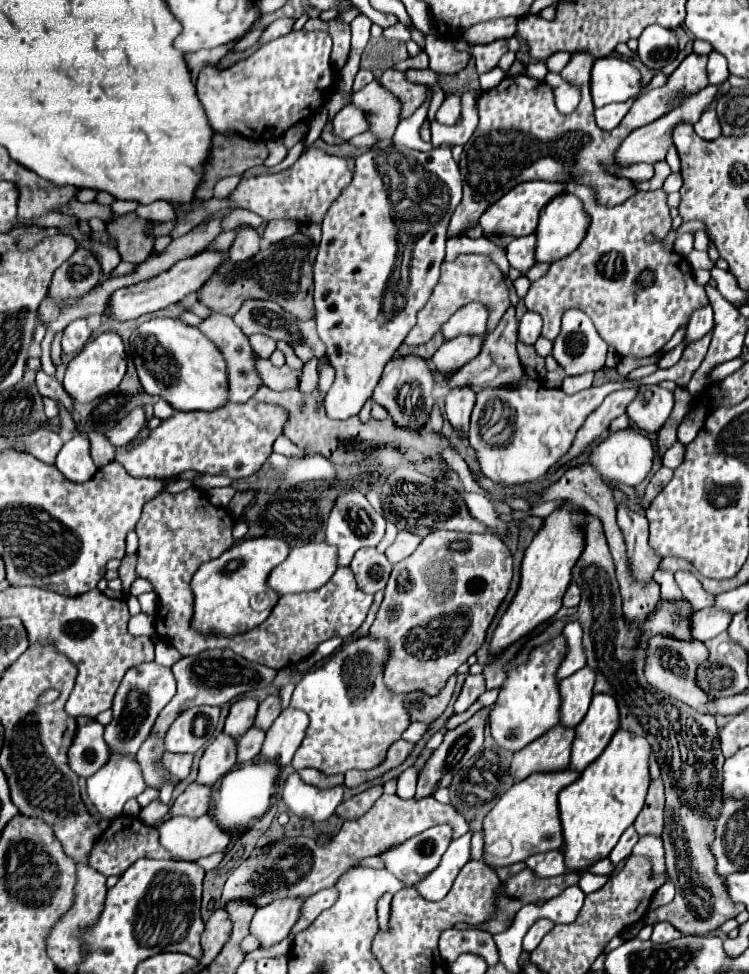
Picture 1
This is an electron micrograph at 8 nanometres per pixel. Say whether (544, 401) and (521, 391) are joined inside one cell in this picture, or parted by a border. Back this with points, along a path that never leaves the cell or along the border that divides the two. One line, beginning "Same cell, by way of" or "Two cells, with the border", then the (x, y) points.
Same cell, by way of (531, 401)

